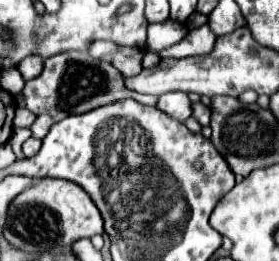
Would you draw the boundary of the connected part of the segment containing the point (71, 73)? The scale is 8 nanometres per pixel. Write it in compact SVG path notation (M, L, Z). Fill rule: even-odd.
M64 52L54 58L48 58L44 62L42 74L38 78L26 82L22 94L24 94L22 106L26 106L28 110L32 110L36 114L36 120L30 126L32 136L40 138L40 140L48 134L48 130L54 122L58 122L66 116L72 116L72 114L84 114L88 110L118 102L122 98L134 98L142 104L156 102L154 96L142 96L142 94L128 90L124 86L124 76L120 74L120 70L116 70L110 62L92 58L86 52Z

